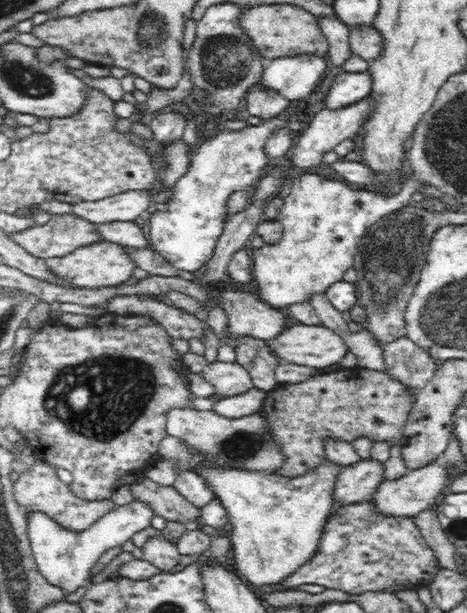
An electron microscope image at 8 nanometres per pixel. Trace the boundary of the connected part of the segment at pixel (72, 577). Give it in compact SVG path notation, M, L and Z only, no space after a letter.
M132 501L125 506L116 505L94 526L84 531L70 531L60 527L52 518L41 511L28 512L27 535L29 536L33 558L46 582L59 587L66 594L76 592L88 578L90 568L98 562L108 548L124 544L134 533L152 524L154 510L146 502Z

